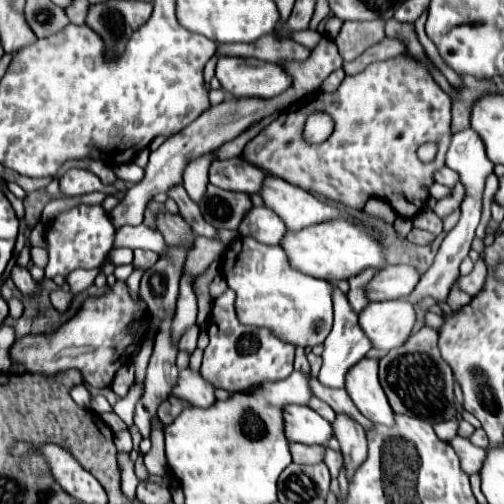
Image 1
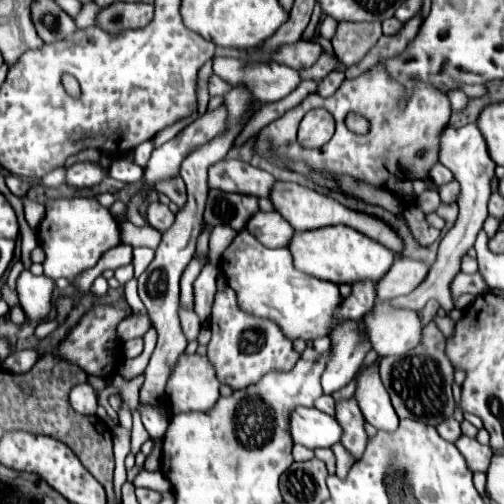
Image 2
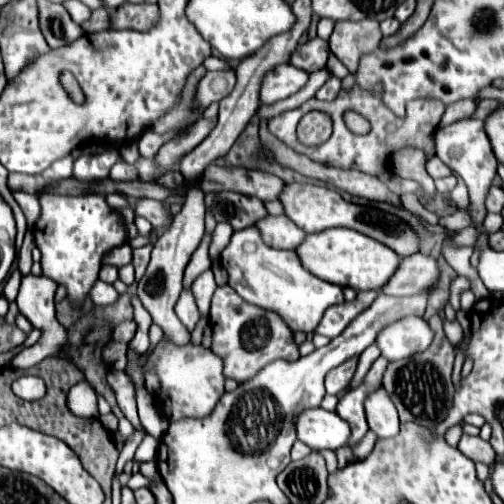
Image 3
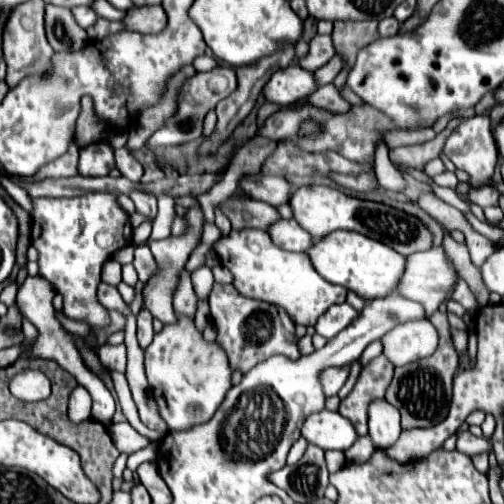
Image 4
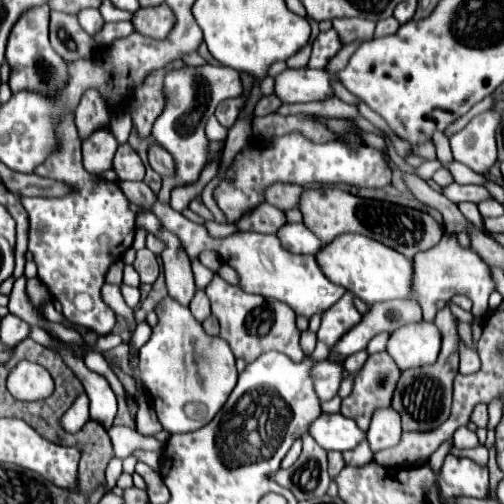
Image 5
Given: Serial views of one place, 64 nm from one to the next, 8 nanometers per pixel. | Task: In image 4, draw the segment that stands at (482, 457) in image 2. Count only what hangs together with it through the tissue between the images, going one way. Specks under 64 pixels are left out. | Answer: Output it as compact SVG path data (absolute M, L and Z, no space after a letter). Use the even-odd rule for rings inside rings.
M458 432L458 442L456 442L456 450L460 450L466 456L476 456L476 454L490 454L492 446L486 438L476 438L470 432Z

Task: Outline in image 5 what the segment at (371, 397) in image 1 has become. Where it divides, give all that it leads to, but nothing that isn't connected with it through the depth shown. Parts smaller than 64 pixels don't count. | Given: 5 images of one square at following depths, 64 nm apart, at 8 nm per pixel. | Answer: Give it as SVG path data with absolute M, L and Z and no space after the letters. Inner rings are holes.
M380 408L372 414L372 422L366 432L372 452L396 446L400 442L400 434L400 414L394 408Z

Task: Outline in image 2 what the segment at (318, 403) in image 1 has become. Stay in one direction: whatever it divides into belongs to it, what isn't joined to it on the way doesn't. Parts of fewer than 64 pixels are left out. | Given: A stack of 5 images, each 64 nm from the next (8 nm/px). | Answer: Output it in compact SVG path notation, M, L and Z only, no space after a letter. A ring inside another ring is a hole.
M322 395L315 401L314 406L326 414L335 415L335 402L330 395Z

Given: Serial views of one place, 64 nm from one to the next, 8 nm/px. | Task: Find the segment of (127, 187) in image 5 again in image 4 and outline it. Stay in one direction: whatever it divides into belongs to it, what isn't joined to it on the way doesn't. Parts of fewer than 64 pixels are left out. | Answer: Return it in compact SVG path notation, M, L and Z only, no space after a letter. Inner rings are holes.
M134 190L134 192L130 192L130 198L132 198L138 214L142 214L142 216L146 216L150 220L156 218L156 198L154 196L144 194L140 190Z

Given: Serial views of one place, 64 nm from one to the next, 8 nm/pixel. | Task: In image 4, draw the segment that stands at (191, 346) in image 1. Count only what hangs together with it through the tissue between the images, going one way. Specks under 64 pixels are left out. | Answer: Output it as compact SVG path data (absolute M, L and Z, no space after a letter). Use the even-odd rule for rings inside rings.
M184 270L182 276L180 276L180 284L178 284L176 292L174 292L174 310L178 314L182 314L182 316L194 318L196 304L198 304L198 298L194 294L194 288L192 288L192 282L190 282L188 272Z

